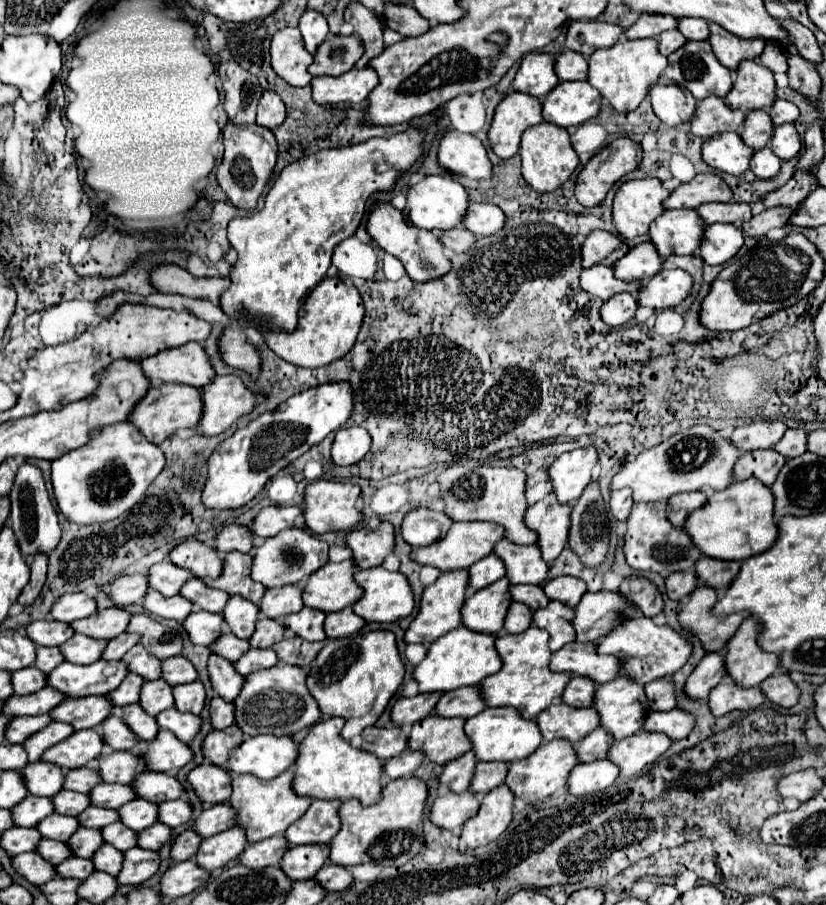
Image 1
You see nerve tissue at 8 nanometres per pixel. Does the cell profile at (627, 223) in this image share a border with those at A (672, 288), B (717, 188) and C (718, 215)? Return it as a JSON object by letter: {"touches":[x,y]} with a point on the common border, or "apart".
{"A":"apart","B":{"touches":[664,200]},"C":"apart"}

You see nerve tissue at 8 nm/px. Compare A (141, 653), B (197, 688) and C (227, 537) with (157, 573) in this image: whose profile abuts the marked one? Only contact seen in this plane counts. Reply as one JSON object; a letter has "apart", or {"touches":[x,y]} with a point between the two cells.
{"A":"apart","B":"apart","C":"apart"}

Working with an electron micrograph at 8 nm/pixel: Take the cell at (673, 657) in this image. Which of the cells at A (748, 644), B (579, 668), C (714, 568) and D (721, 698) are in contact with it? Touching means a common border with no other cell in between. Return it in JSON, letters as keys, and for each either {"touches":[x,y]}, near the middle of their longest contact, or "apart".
{"A":"apart","B":{"touches":[611,654]},"C":"apart","D":"apart"}

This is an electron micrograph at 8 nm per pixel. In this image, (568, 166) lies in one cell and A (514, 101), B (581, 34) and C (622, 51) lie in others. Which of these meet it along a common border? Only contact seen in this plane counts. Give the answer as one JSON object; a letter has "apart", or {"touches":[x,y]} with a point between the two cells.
{"A":{"touches":[523,132]},"B":"apart","C":"apart"}

